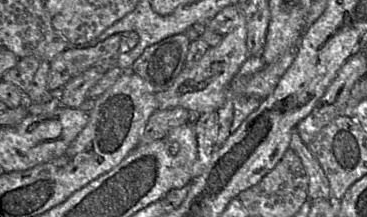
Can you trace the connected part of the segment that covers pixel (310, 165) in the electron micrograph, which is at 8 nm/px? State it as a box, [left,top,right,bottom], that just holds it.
[290,129,330,200]

